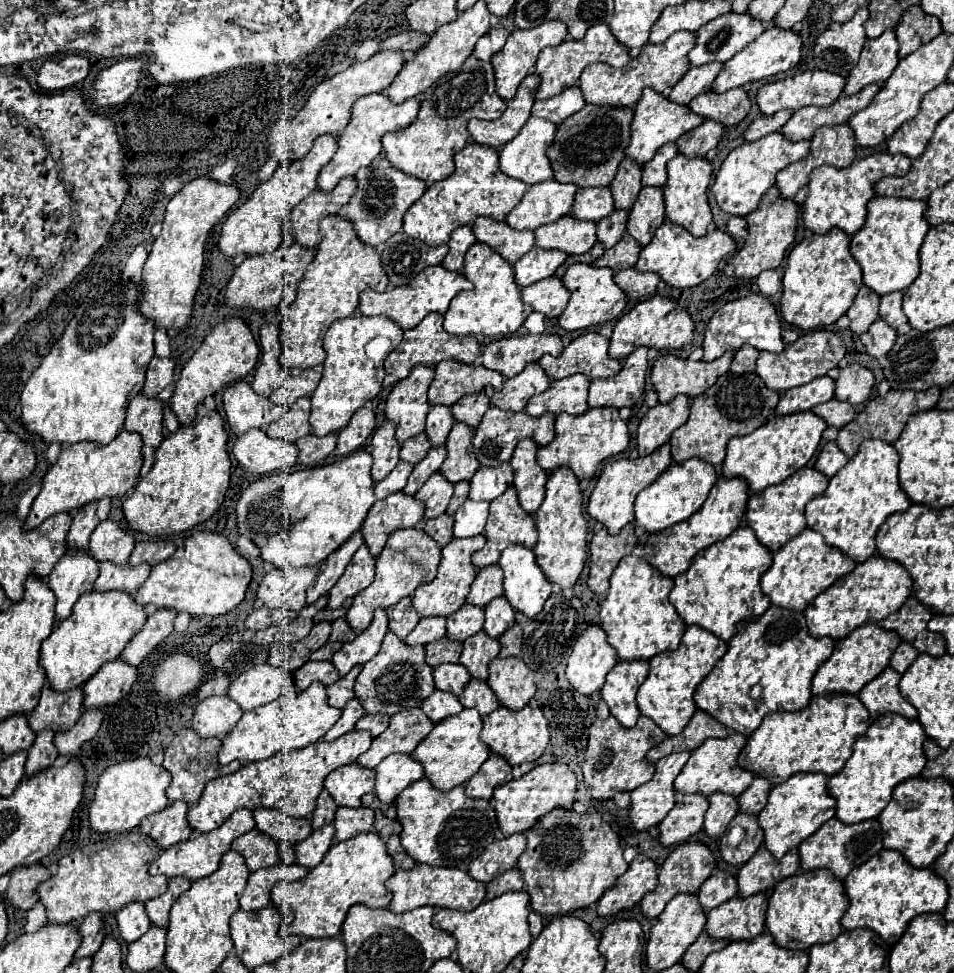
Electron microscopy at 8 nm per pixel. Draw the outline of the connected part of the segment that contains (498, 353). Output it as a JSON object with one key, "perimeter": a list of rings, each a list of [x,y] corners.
{"perimeter":[[[515,334],[489,342],[483,348],[483,366],[511,378],[519,374],[525,364],[537,362],[543,354],[559,356],[561,352],[563,342],[557,334]]]}

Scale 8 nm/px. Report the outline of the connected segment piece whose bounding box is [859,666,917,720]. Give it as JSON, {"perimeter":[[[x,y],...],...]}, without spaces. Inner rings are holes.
{"perimeter":[[[887,666],[859,692],[859,700],[867,706],[873,720],[885,712],[895,712],[911,720],[917,718],[917,710],[899,694],[899,680],[901,676],[891,666]]]}

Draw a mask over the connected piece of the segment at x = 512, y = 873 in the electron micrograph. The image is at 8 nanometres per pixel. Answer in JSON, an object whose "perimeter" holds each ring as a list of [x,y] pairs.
{"perimeter":[[[511,868],[487,884],[487,898],[491,900],[491,898],[501,896],[505,892],[521,890],[521,886],[523,886],[523,872],[519,868]]]}

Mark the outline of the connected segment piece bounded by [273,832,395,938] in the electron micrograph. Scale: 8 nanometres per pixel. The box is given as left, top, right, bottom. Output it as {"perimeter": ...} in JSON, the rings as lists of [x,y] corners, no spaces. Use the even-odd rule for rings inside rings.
{"perimeter":[[[363,832],[333,844],[323,862],[315,866],[303,880],[293,884],[277,884],[273,888],[273,902],[279,908],[291,908],[295,912],[293,920],[285,926],[285,934],[307,938],[339,936],[345,914],[353,904],[365,904],[369,908],[389,906],[393,894],[385,888],[385,882],[393,874],[393,858],[389,856],[387,846],[377,832]]]}

